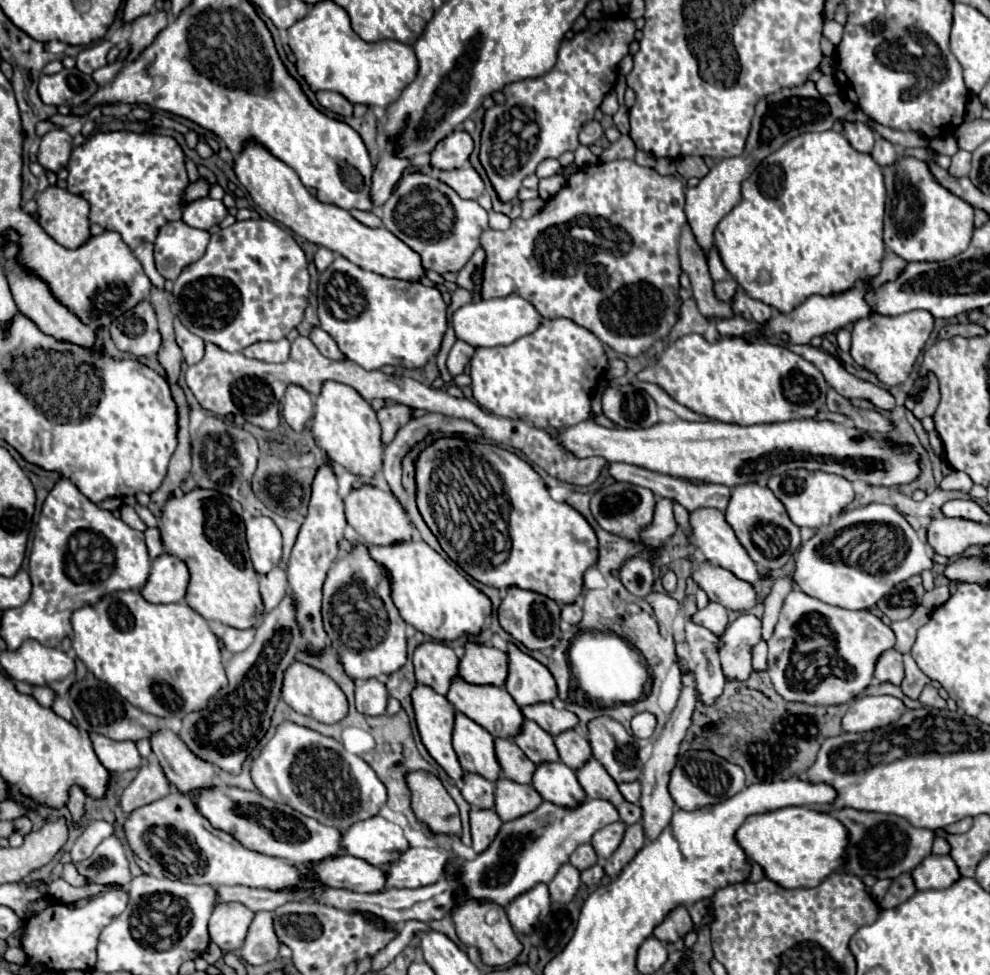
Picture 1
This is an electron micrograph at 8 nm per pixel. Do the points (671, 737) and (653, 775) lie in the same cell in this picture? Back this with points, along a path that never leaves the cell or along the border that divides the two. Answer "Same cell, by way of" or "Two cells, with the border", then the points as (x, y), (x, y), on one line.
Same cell, by way of (651, 773)

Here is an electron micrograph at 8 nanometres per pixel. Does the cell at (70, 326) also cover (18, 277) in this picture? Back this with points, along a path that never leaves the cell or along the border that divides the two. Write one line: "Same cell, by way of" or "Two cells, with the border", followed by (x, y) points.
Same cell, by way of (61, 321)

